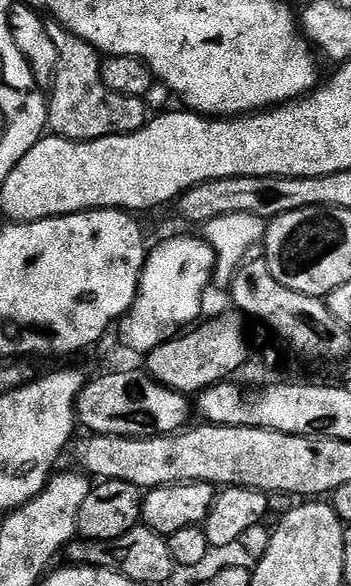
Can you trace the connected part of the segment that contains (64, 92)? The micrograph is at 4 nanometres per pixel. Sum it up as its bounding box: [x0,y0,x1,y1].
[47,21,149,142]

